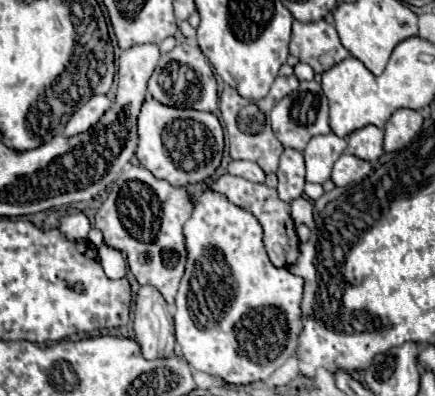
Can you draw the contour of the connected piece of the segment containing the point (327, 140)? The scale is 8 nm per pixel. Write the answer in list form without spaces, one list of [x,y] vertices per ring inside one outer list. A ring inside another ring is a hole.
[[[334,133],[312,137],[308,147],[304,149],[306,181],[324,183],[326,179],[330,179],[332,165],[344,151],[346,151],[346,139],[336,137]]]

